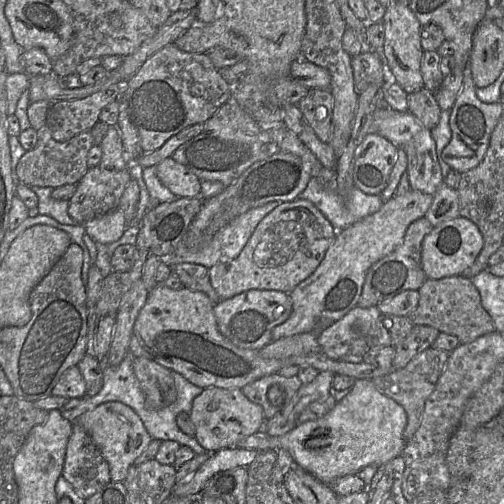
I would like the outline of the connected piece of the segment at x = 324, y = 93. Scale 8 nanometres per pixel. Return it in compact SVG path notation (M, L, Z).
M309 89L297 106L318 138L329 143L334 107L331 92L327 89Z

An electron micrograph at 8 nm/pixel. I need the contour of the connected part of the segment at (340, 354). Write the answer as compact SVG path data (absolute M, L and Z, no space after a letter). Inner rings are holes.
M357 305L319 333L322 352L330 359L341 360L349 354L351 343L366 336L380 315L377 306L362 308Z

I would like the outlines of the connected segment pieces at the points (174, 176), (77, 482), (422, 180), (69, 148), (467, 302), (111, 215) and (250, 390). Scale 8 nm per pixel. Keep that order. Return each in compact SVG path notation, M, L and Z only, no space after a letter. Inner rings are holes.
M166 158L157 165L157 177L178 198L194 198L201 195L201 180L173 158Z
M76 423L67 443L62 476L83 499L111 481L108 463L90 436Z
M390 107L378 108L374 111L373 131L402 148L407 155L407 173L410 187L426 194L434 195L443 184L443 174L436 153L436 144L431 130L426 128L410 112L398 112Z
M47 127L38 130L35 149L26 151L20 158L14 176L17 182L28 187L51 187L77 184L88 170L88 152L94 145L91 131L82 132L65 142L56 141Z
M464 275L440 279L427 278L418 292L418 305L407 315L413 325L434 327L440 332L456 336L463 344L496 331L491 316L481 304L480 293L470 278Z
M115 209L82 225L93 242L111 244L122 237L126 229L126 219L123 211Z
M274 373L245 385L241 390L251 402L262 406L264 419L268 420L289 403L301 386L297 375L285 377Z

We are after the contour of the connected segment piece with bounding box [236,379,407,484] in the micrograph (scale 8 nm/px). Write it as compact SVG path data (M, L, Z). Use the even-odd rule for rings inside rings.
M371 379L355 380L351 391L322 418L298 423L281 436L271 436L264 430L242 439L236 447L256 450L288 450L296 465L317 479L329 484L342 476L357 474L368 465L379 466L400 456L407 424L404 408L381 393Z

